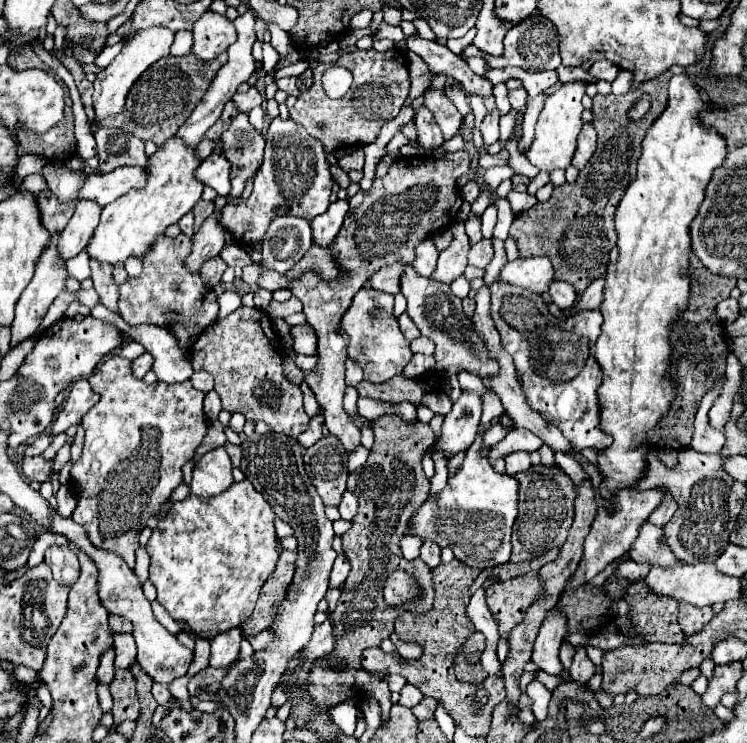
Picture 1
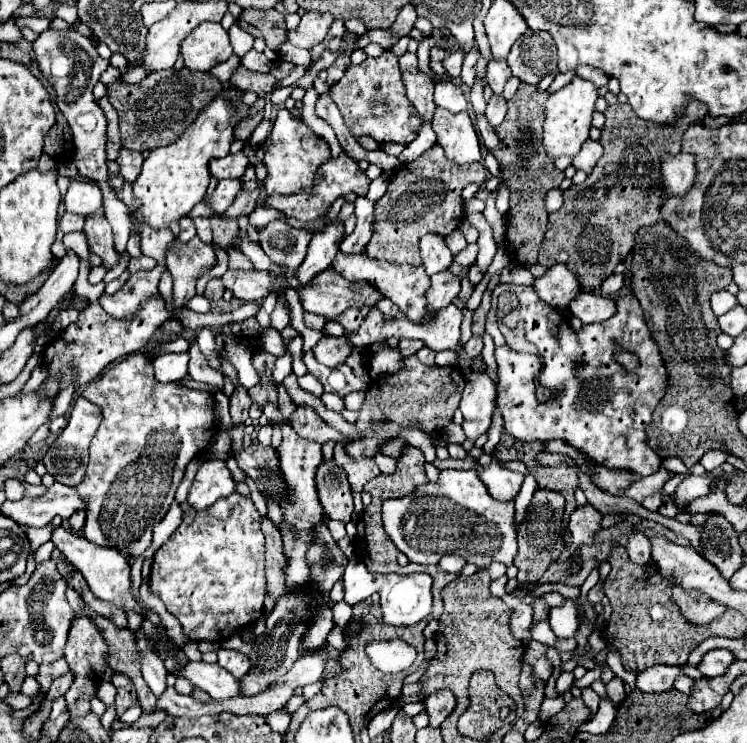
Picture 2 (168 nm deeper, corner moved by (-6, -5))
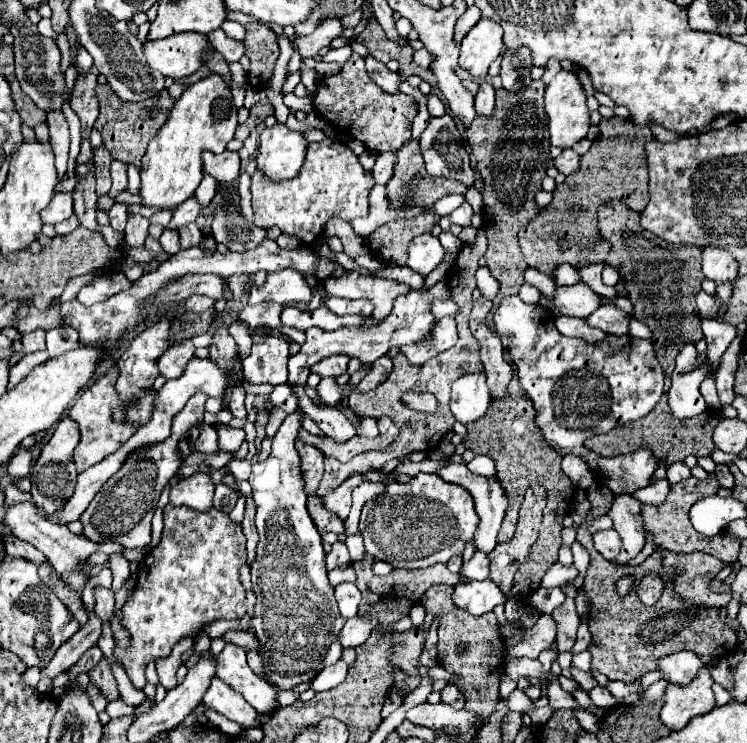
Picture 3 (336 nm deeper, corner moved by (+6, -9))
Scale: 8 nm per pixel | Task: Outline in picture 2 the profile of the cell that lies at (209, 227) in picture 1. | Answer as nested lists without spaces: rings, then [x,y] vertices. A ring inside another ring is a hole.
[[[174,238],[174,242],[166,248],[166,268],[174,278],[174,304],[176,308],[184,308],[190,298],[196,296],[196,280],[206,274],[216,262],[216,254],[210,244],[204,244],[200,238],[192,238],[188,244]]]

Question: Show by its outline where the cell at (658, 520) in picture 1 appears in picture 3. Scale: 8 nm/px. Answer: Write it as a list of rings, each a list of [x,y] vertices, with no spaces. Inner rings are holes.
[[[676,462],[668,468],[668,482],[670,484],[678,484],[678,482],[684,482],[688,480],[692,474],[690,474],[690,468],[684,464],[684,462]]]

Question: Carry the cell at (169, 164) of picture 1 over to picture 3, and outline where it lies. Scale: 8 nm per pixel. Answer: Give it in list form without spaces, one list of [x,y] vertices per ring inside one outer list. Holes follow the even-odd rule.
[[[212,74],[184,90],[180,100],[174,104],[172,114],[164,128],[152,138],[146,154],[140,164],[140,198],[146,208],[164,208],[174,210],[186,198],[194,196],[202,180],[202,152],[210,150],[220,154],[226,150],[226,144],[234,138],[238,126],[236,106],[232,94],[220,74]]]

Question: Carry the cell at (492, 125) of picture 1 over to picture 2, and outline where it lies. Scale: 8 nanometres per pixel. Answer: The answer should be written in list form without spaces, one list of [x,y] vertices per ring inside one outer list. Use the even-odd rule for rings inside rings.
[[[494,94],[488,100],[488,106],[486,106],[486,118],[488,118],[490,126],[496,128],[496,126],[502,124],[504,116],[506,116],[506,100],[504,100],[504,96],[496,96]]]

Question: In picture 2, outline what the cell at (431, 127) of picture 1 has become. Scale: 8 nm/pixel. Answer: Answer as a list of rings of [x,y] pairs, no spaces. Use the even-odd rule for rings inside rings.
[[[404,72],[402,80],[404,80],[408,100],[424,116],[424,122],[428,122],[432,118],[432,114],[434,114],[434,108],[436,108],[436,104],[432,100],[434,82],[424,72],[416,72],[416,74]]]

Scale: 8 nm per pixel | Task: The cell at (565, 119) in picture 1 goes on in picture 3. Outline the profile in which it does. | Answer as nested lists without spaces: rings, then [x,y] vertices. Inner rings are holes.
[[[560,70],[554,76],[554,80],[546,86],[546,92],[544,92],[544,108],[548,114],[552,146],[572,148],[576,142],[580,142],[586,136],[586,132],[590,128],[590,114],[588,114],[588,106],[586,106],[586,94],[574,72]]]

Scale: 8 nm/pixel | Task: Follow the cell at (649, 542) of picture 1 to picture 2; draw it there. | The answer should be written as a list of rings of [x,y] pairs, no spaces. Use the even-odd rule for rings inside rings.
[[[642,532],[630,534],[630,538],[626,542],[626,552],[628,552],[632,562],[648,564],[648,560],[650,560],[650,540]]]

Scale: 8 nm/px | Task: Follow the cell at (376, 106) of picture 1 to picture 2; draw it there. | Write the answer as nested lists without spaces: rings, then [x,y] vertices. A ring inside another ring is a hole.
[[[384,50],[378,58],[366,58],[360,66],[348,66],[344,76],[330,88],[330,96],[340,108],[340,114],[354,138],[368,134],[378,144],[396,142],[406,146],[418,136],[422,126],[420,116],[416,116],[416,108],[412,108],[412,102],[404,94],[398,58],[390,50]]]

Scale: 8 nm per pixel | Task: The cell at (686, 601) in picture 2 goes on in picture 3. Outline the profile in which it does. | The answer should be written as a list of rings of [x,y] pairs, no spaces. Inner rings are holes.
[[[657,547],[662,552],[664,568],[676,566],[678,574],[674,578],[674,592],[696,606],[702,608],[722,608],[730,602],[730,594],[714,594],[710,590],[710,580],[726,566],[722,560],[704,554],[704,552],[668,552]]]

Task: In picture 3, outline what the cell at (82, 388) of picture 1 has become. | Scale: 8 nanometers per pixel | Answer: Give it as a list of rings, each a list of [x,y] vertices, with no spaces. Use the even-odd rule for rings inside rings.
[[[64,416],[58,422],[58,428],[54,430],[52,438],[46,442],[46,446],[42,448],[36,464],[30,468],[30,480],[32,480],[32,500],[38,506],[44,506],[46,512],[56,512],[56,508],[62,508],[62,504],[68,500],[68,496],[72,496],[74,486],[76,486],[76,466],[72,460],[72,452],[78,446],[80,440],[80,430],[76,426],[76,420],[72,420],[70,416]]]

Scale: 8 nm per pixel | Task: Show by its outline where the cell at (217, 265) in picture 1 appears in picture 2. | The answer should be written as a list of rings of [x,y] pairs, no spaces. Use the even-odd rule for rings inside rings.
[[[212,278],[208,284],[206,284],[206,290],[204,290],[204,298],[212,300],[212,302],[218,302],[224,294],[224,286],[218,278]]]

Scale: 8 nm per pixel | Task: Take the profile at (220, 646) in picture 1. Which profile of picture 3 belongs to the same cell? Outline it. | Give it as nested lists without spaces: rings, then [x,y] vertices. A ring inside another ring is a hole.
[[[226,644],[224,650],[214,658],[216,660],[216,676],[226,682],[232,690],[240,692],[248,704],[252,704],[258,712],[268,714],[278,708],[276,692],[268,682],[258,678],[248,662],[246,652],[236,644]]]

